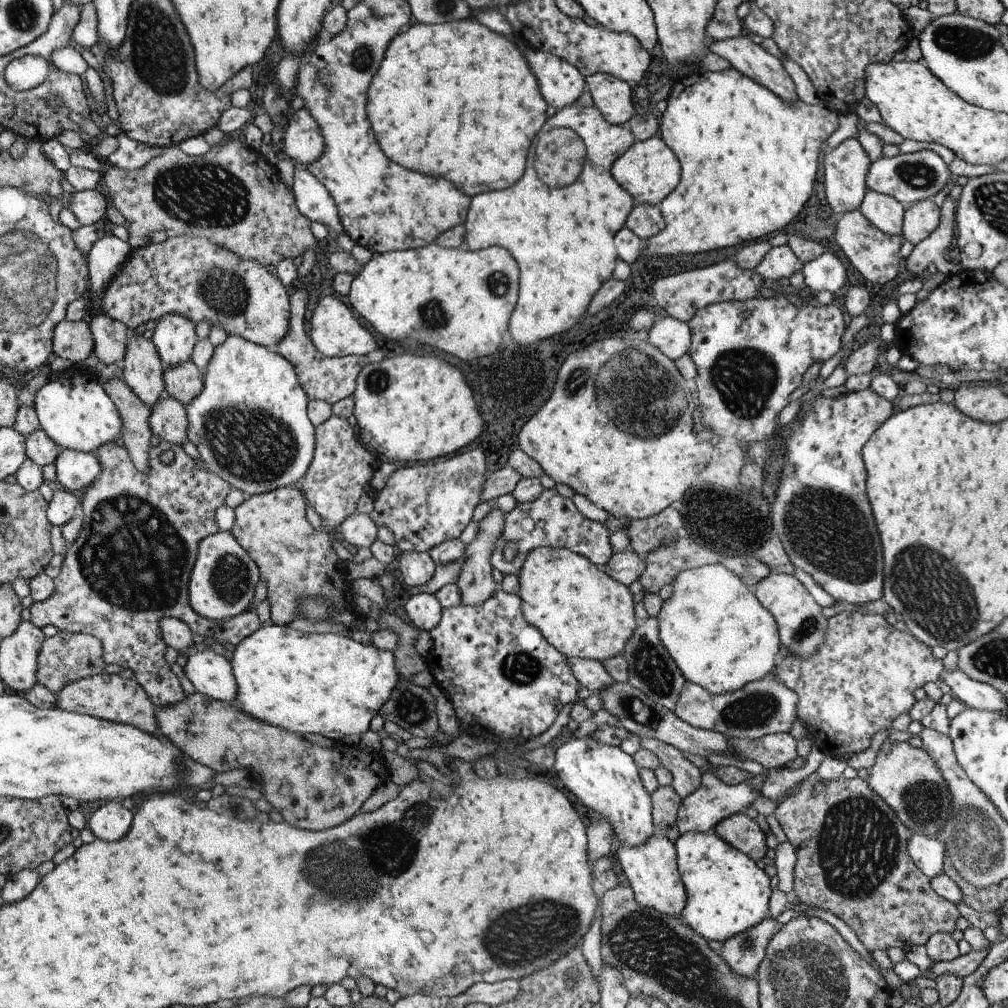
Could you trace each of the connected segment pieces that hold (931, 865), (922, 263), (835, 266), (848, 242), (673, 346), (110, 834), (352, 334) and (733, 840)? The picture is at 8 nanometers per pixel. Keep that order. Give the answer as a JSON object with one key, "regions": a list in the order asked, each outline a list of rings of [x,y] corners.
{"regions":[[[[912,834],[907,842],[907,851],[917,868],[930,880],[942,874],[946,850],[939,838]]],[[[946,196],[941,206],[941,219],[936,230],[922,242],[915,245],[911,254],[906,257],[905,266],[908,272],[920,274],[935,264],[937,270],[947,277],[954,276],[962,271],[948,258],[948,246],[952,242],[955,231],[955,212],[957,201]]],[[[824,250],[818,258],[803,264],[801,270],[804,282],[816,293],[822,290],[834,293],[848,285],[846,268],[834,252]]],[[[860,209],[844,213],[837,224],[835,240],[840,250],[846,254],[852,266],[872,284],[886,284],[898,276],[900,268],[900,247],[905,241],[903,237],[884,234],[873,224],[870,224]]],[[[667,315],[658,319],[654,326],[651,326],[645,339],[670,360],[675,361],[689,352],[692,331],[688,323]]],[[[110,801],[100,806],[88,820],[87,828],[92,830],[96,838],[102,840],[120,840],[126,836],[132,824],[132,812],[118,801]]],[[[336,296],[322,297],[312,314],[310,338],[312,338],[313,345],[323,355],[327,357],[345,357],[346,355],[367,357],[370,352],[374,352],[378,348],[370,330],[366,330],[360,324],[360,320],[354,316],[354,312],[342,300],[338,300]]],[[[745,812],[736,813],[722,819],[712,830],[735,849],[753,858],[756,862],[768,859],[766,836],[756,821]]]]}

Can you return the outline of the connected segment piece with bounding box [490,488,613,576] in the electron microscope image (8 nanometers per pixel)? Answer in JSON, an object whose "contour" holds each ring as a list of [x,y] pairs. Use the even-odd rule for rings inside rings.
{"contour":[[[555,488],[543,489],[542,494],[534,499],[534,502],[517,502],[512,511],[504,514],[504,530],[490,557],[494,570],[502,572],[504,576],[508,573],[517,575],[526,555],[536,547],[566,547],[588,558],[599,568],[602,568],[613,555],[609,541],[611,534],[605,524],[586,518],[571,498],[562,497]],[[510,542],[517,546],[516,556],[512,561],[505,560],[503,553],[504,546]]]}

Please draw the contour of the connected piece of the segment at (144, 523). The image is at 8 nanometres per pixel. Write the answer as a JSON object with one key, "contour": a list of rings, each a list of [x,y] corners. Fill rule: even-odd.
{"contour":[[[160,441],[157,446],[151,446],[148,472],[138,470],[129,451],[120,442],[107,442],[99,446],[96,453],[102,472],[83,493],[83,525],[80,534],[67,550],[63,566],[54,579],[54,594],[48,600],[33,602],[29,607],[31,621],[40,628],[52,624],[59,631],[84,633],[101,639],[106,664],[118,664],[133,670],[136,680],[149,697],[159,707],[163,707],[181,701],[186,692],[179,677],[170,671],[164,659],[167,644],[161,636],[162,617],[182,619],[199,640],[231,642],[235,646],[262,625],[254,610],[236,615],[228,621],[213,622],[199,615],[189,602],[189,580],[198,549],[202,540],[219,531],[216,511],[225,504],[224,498],[232,486],[218,475],[200,468],[179,444]],[[165,450],[174,452],[174,462],[169,466],[160,462],[160,454]]]}

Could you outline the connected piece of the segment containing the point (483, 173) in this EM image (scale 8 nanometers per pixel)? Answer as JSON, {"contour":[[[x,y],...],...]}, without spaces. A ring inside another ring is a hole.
{"contour":[[[474,17],[437,25],[417,23],[400,31],[391,40],[368,90],[369,121],[382,152],[407,169],[446,176],[456,182],[456,188],[460,182],[460,191],[469,197],[518,182],[526,168],[526,154],[548,118],[548,104],[520,47]]]}

